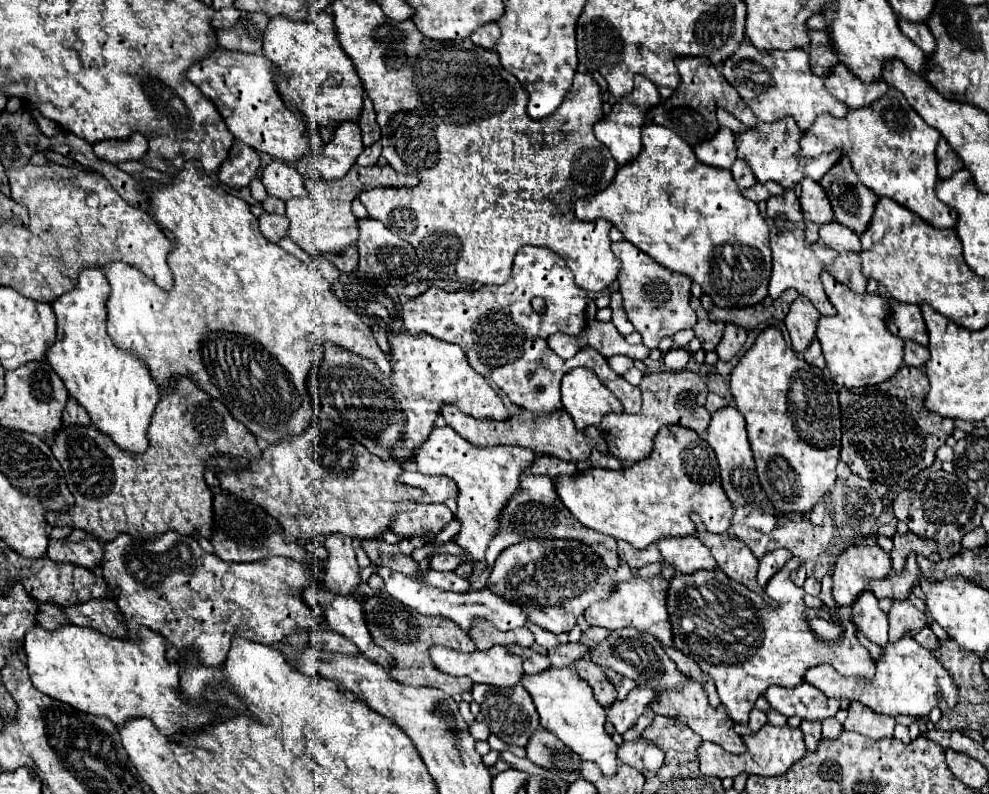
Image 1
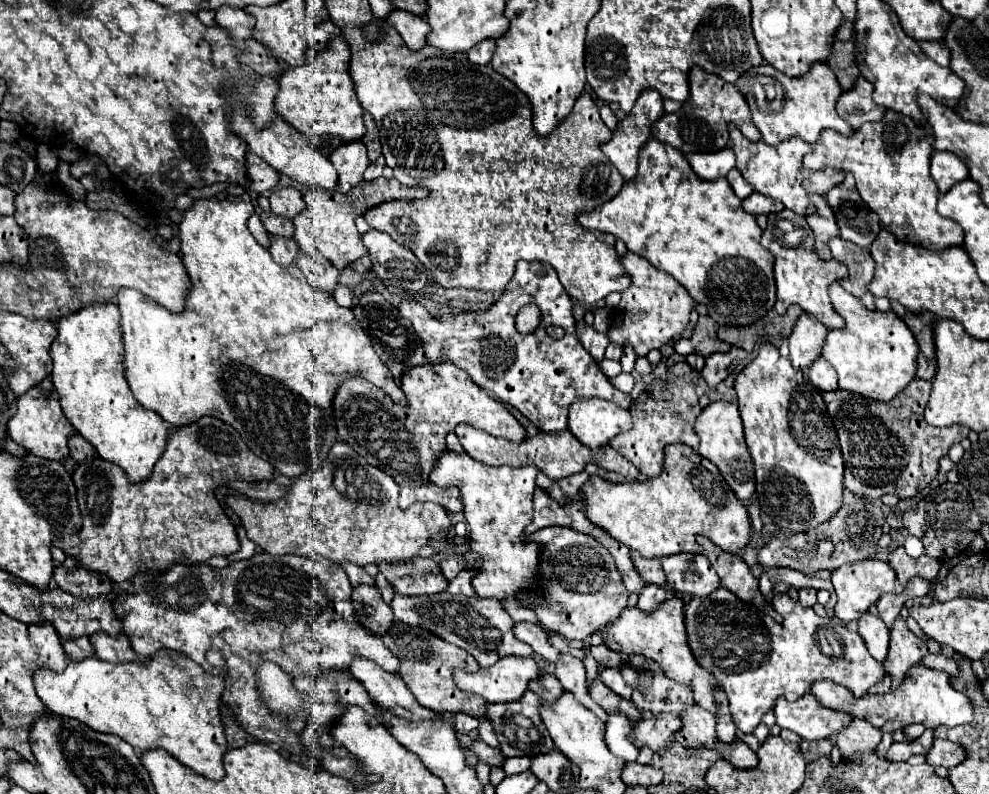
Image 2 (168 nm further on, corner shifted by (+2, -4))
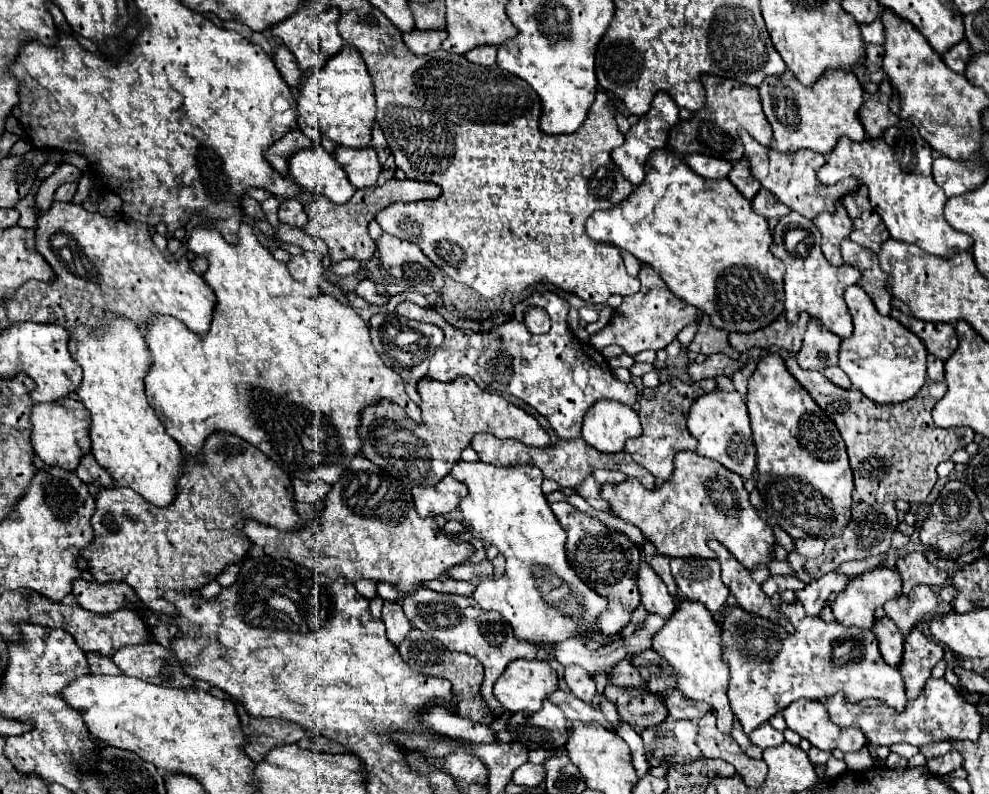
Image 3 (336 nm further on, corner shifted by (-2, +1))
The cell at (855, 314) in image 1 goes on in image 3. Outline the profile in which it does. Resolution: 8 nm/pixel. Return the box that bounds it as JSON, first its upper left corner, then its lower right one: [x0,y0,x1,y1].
[838,284,928,404]

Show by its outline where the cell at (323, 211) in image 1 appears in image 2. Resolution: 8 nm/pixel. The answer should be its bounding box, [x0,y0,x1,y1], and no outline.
[292,179,428,269]

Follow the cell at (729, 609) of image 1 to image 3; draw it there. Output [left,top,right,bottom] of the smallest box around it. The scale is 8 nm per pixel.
[720,602,904,734]

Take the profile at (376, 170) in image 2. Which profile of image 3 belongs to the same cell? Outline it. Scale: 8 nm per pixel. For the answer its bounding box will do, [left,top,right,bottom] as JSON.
[378,156,396,186]

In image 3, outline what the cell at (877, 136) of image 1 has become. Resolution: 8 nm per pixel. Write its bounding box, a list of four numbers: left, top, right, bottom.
[818,120,970,258]

